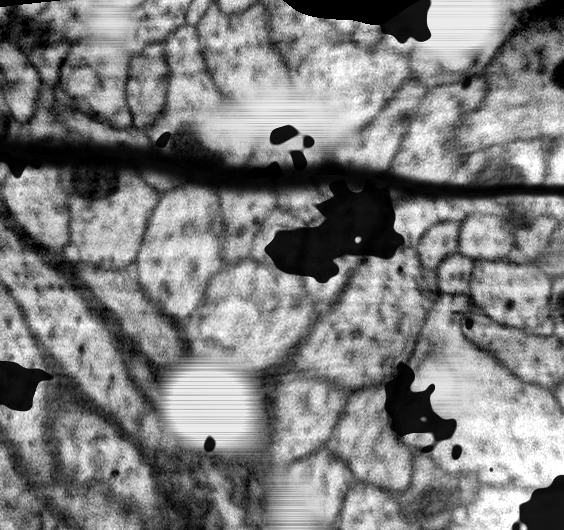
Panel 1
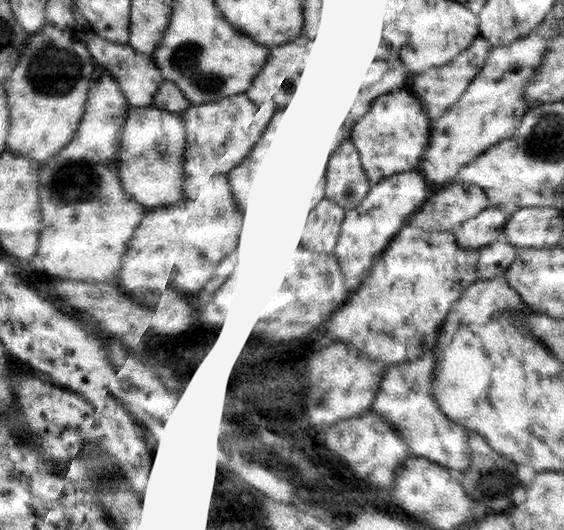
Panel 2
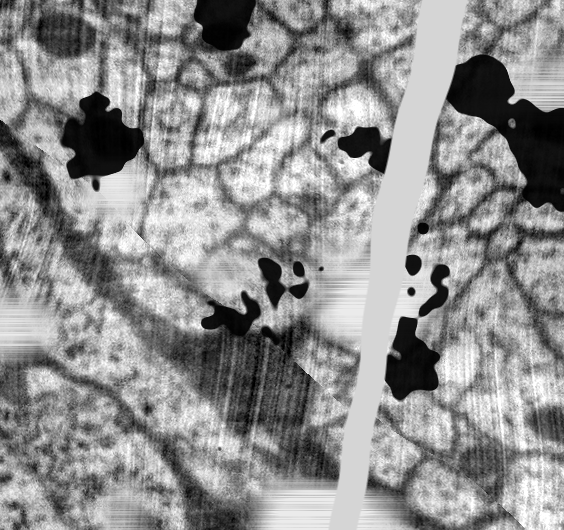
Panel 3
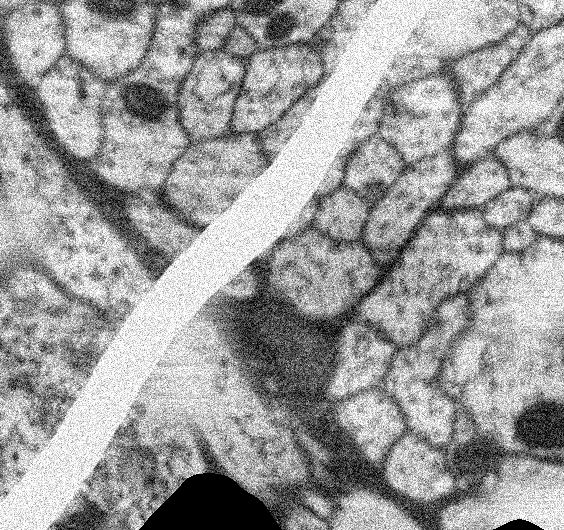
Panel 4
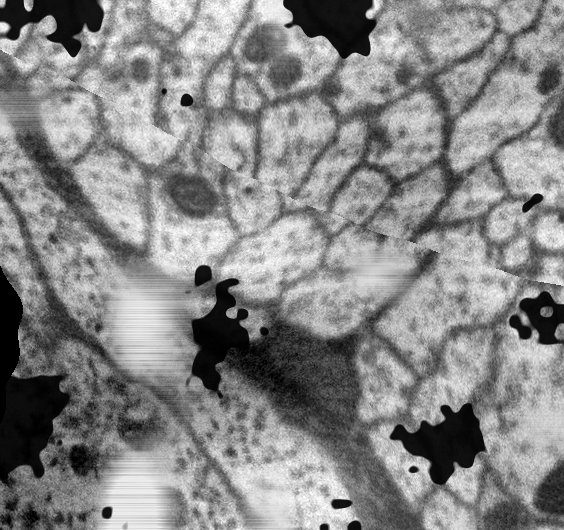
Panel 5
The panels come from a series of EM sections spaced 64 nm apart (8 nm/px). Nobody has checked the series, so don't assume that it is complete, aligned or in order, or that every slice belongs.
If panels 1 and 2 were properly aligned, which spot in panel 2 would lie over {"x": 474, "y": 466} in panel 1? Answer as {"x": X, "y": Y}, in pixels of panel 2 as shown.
{"x": 526, "y": 452}

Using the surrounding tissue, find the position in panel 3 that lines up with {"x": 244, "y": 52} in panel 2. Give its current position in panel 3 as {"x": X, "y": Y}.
{"x": 269, "y": 39}

